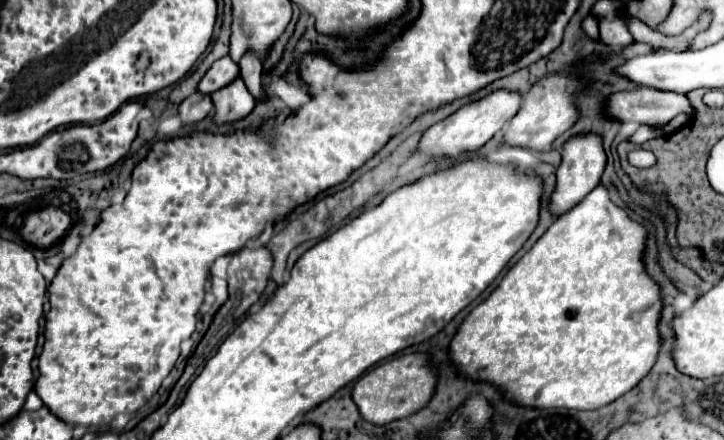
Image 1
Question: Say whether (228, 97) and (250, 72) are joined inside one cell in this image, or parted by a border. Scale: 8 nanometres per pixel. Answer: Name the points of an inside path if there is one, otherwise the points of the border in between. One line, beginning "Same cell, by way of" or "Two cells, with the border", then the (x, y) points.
Two cells, with the border (239, 76), (241, 77), (241, 80), (244, 80), (244, 83), (246, 84), (248, 91), (254, 96), (254, 99), (256, 100), (257, 104)

